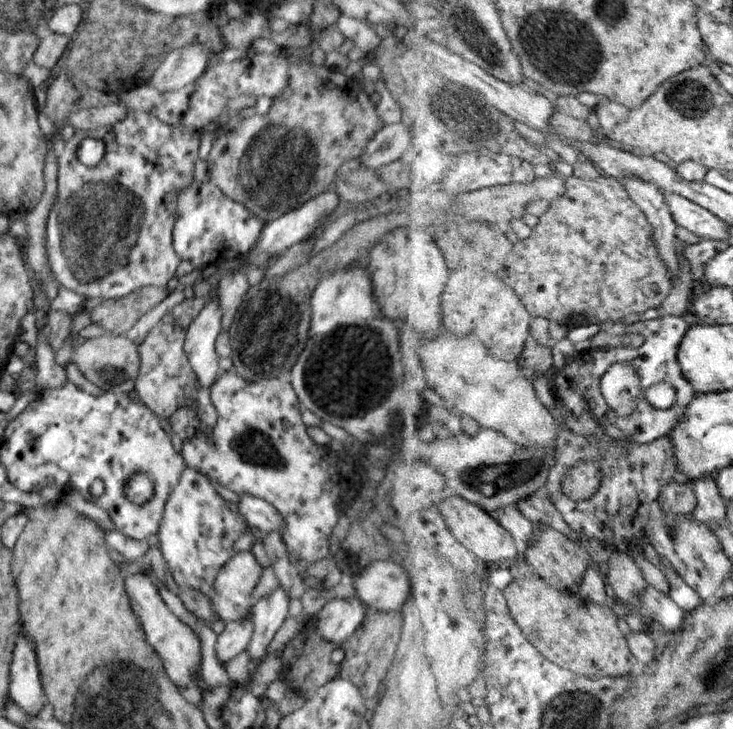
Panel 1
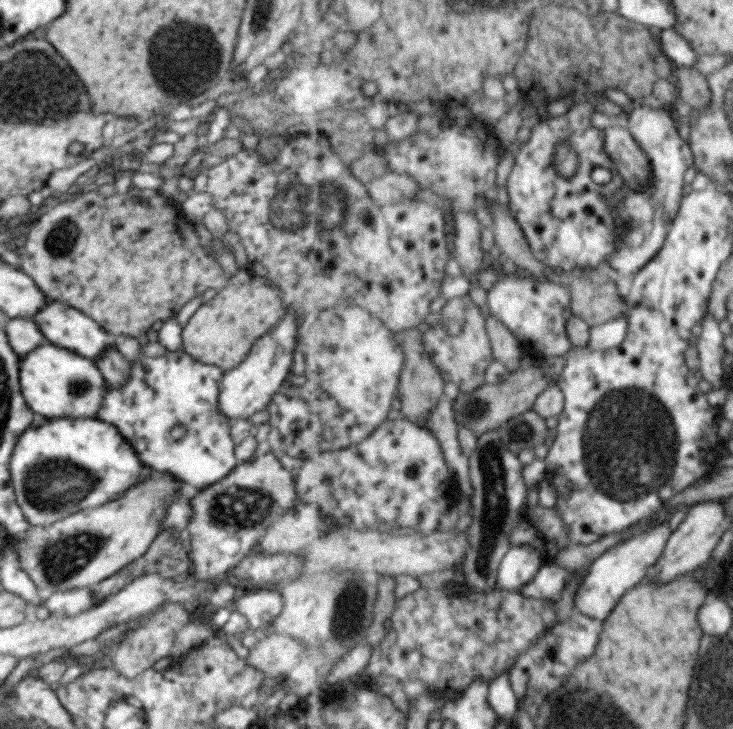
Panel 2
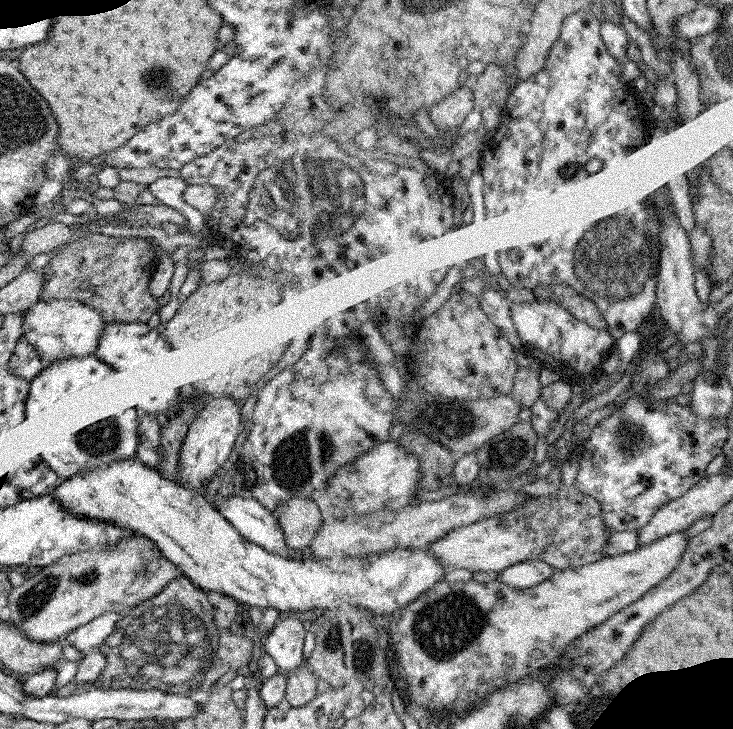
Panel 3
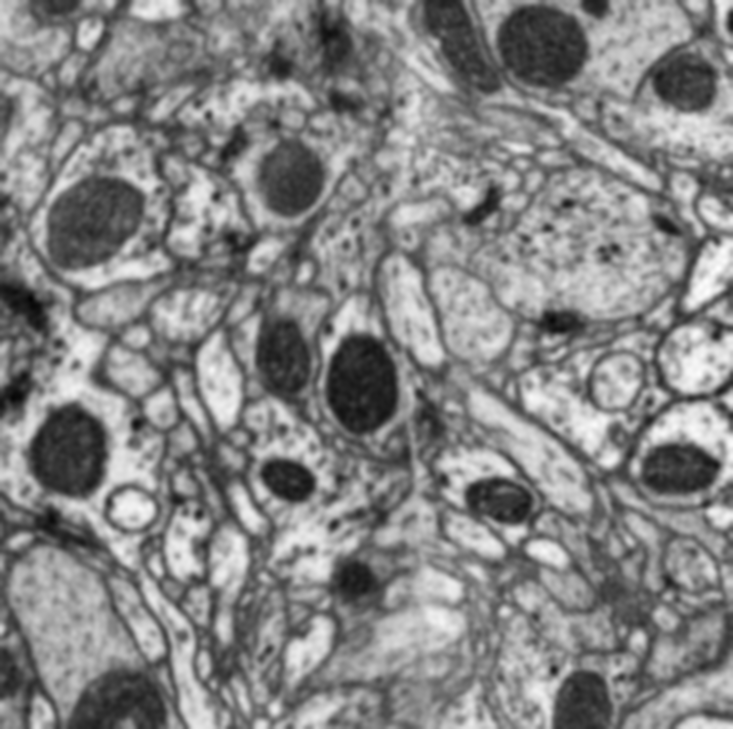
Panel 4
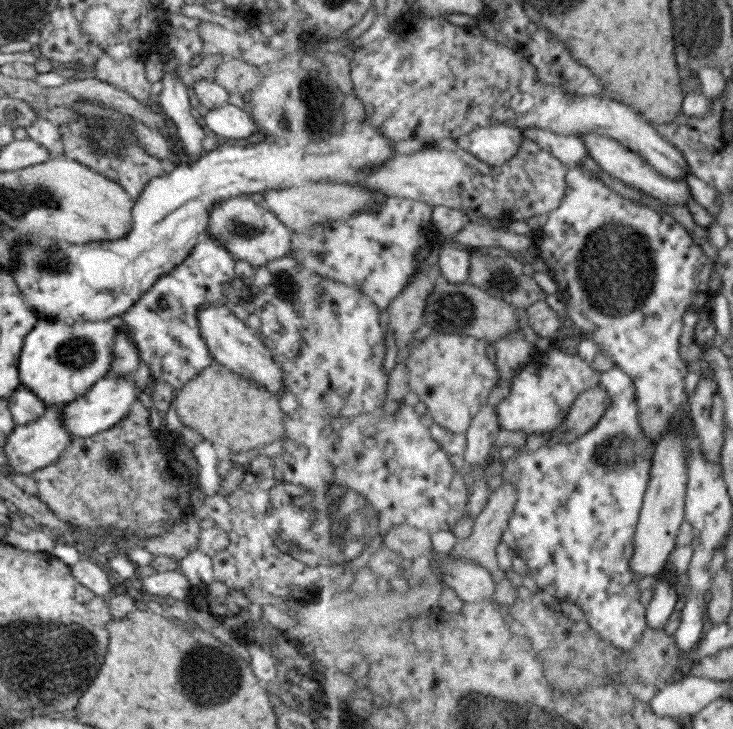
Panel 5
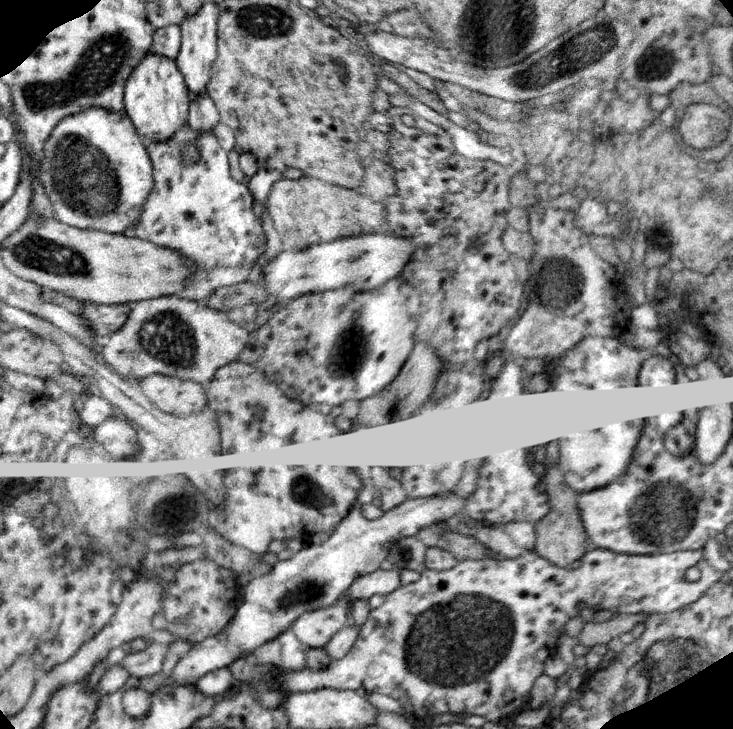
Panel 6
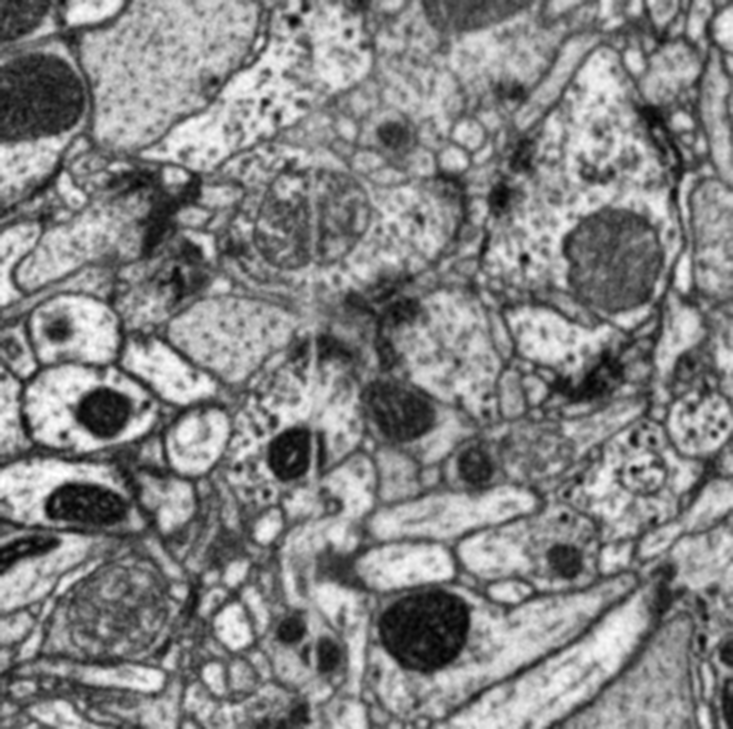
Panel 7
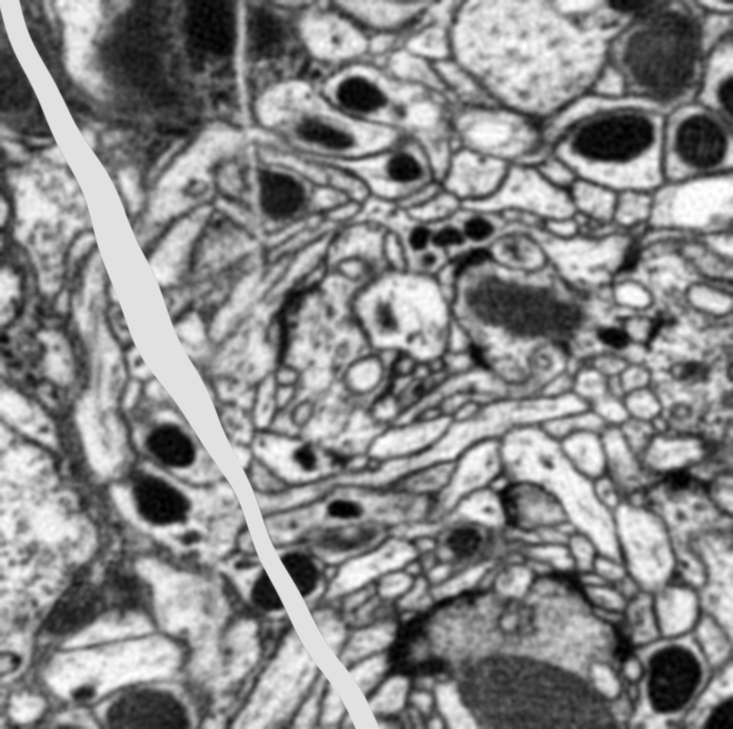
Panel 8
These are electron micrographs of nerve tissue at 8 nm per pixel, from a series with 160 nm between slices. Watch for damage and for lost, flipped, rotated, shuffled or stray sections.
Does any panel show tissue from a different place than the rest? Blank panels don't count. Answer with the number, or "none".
8

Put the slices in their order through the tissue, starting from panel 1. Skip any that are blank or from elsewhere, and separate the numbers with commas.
1, 4, 6, 2, 5, 3, 7

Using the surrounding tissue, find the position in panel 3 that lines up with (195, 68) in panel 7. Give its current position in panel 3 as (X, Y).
(155, 78)

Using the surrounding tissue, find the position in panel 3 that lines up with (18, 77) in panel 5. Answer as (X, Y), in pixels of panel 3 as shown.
(84, 713)

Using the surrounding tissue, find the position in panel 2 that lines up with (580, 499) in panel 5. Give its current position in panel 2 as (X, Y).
(572, 217)

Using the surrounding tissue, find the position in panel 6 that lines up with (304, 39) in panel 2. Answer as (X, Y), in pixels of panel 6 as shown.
(578, 99)

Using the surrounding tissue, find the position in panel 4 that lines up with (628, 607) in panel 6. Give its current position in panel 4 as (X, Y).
(13, 302)

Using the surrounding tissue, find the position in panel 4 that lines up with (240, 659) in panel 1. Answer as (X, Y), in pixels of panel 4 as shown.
(214, 667)

